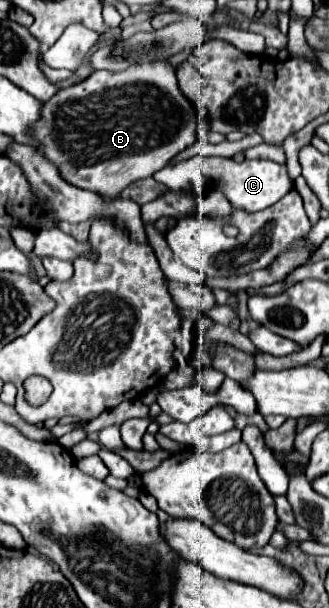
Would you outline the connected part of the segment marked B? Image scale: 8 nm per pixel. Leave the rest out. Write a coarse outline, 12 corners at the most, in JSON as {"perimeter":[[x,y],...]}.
{"perimeter":[[166,61],[94,71],[32,125],[116,199],[208,129]]}

